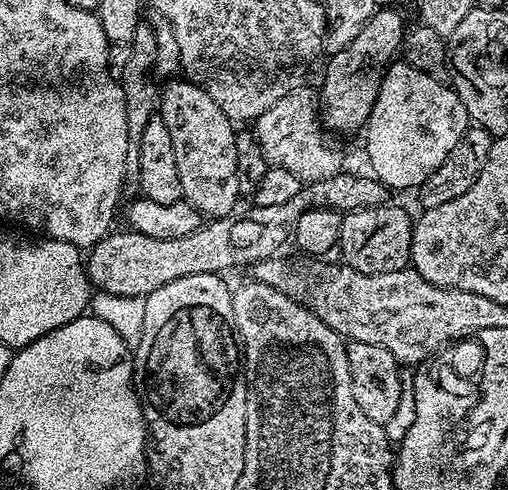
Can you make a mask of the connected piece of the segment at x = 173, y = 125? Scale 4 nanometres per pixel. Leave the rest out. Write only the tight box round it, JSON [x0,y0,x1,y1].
[158,78,241,217]

